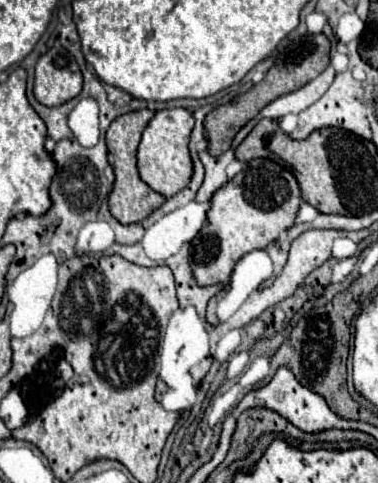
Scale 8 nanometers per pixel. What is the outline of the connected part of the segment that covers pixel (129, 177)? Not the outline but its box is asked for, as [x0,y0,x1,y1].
[106,109,166,225]

